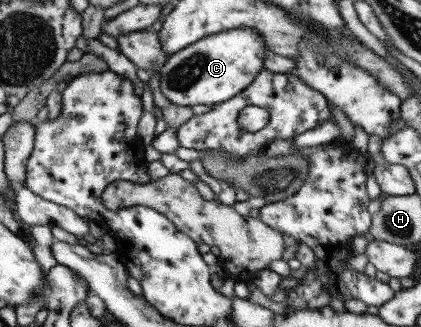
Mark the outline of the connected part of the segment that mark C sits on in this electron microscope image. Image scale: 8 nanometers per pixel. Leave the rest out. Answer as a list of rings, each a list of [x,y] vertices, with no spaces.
[[[250,27],[228,29],[205,36],[169,58],[160,70],[163,95],[177,106],[214,105],[227,102],[250,86],[255,73],[263,70],[263,54],[270,51]]]

